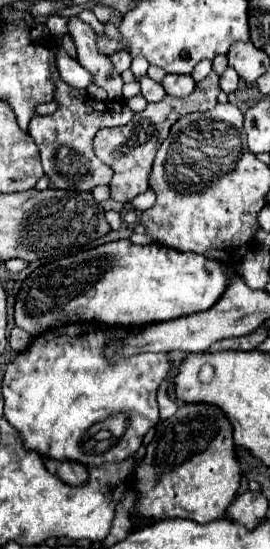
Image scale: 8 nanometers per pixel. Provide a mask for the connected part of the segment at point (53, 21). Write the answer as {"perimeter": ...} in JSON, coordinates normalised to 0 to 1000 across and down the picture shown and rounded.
{"perimeter":[[[181,29],[167,44],[174,44],[174,51],[189,55],[196,66],[233,66],[241,55],[248,55],[248,36],[226,33],[226,29]]]}

